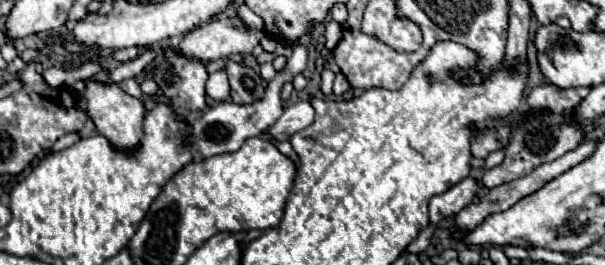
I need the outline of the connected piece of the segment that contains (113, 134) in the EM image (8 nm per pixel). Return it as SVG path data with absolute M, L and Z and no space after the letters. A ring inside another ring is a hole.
M98 80L88 82L82 96L86 100L88 116L92 116L98 134L106 136L120 150L132 150L140 144L140 140L142 140L142 118L144 118L144 112L146 112L142 100L132 98L118 84L104 84L104 82L98 82Z

